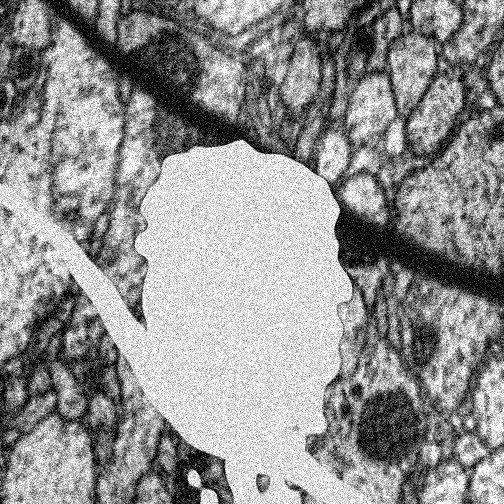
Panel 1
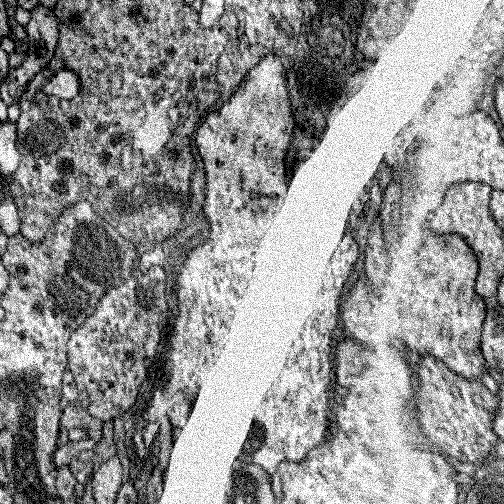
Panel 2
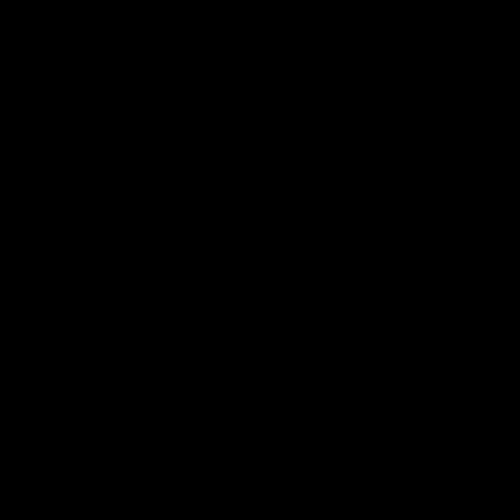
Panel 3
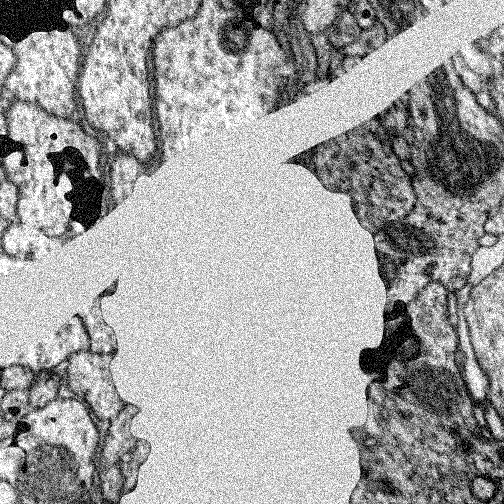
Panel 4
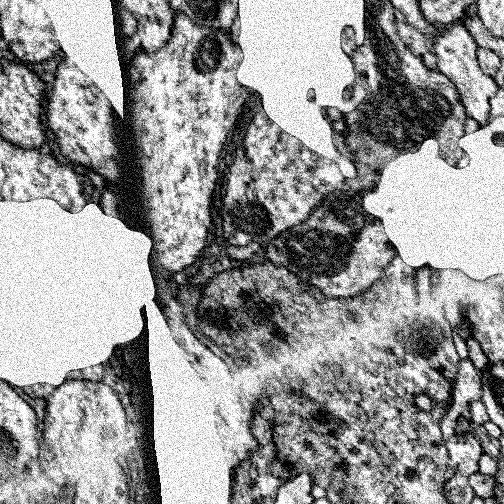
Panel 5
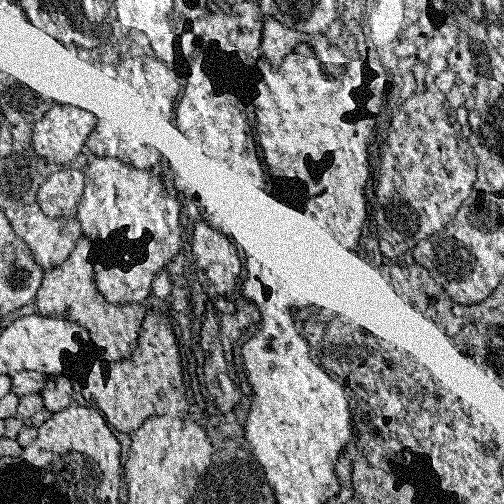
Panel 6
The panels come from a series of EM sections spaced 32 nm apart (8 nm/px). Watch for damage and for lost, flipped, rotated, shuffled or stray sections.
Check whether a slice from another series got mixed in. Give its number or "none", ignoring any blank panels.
1

